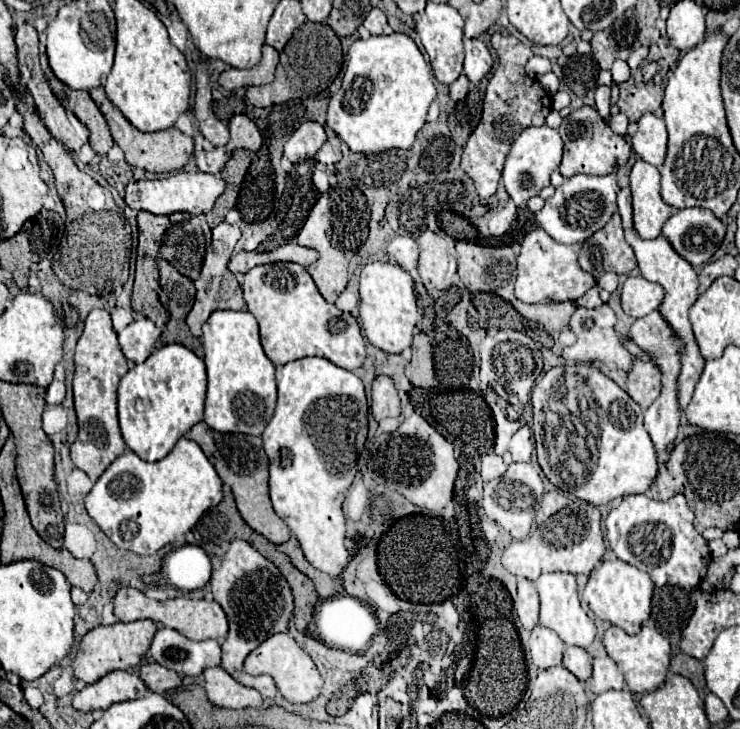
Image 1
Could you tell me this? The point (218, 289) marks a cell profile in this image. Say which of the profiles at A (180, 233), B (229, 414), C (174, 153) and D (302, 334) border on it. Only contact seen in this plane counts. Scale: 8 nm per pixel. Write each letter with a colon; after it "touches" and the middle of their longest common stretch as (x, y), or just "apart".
A: touches (201, 269)
B: touches (219, 310)
C: apart
D: touches (243, 297)

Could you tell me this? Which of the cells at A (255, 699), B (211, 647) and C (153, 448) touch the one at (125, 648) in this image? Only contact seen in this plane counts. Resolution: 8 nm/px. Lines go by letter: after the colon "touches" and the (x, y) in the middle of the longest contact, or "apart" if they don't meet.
A: apart
B: touches (151, 640)
C: apart

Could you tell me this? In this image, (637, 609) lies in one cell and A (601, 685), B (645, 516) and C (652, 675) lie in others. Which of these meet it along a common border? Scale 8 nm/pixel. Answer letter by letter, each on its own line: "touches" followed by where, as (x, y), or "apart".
A: apart
B: touches (639, 570)
C: touches (625, 630)

